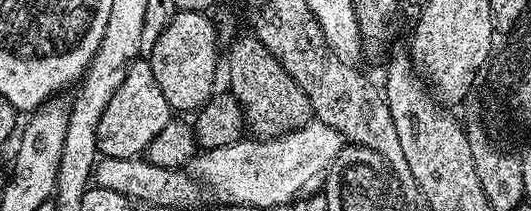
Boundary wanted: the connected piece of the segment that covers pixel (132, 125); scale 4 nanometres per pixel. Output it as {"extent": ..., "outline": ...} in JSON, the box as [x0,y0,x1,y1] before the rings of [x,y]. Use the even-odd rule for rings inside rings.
{"extent":[96,60,172,158],"outline":[[[147,60],[130,62],[119,75],[116,91],[110,96],[98,120],[96,149],[105,158],[134,158],[143,155],[150,140],[154,140],[154,136],[166,128],[172,117],[172,105],[166,96],[162,96],[162,88],[158,88],[158,80],[154,80],[154,72]]]}

